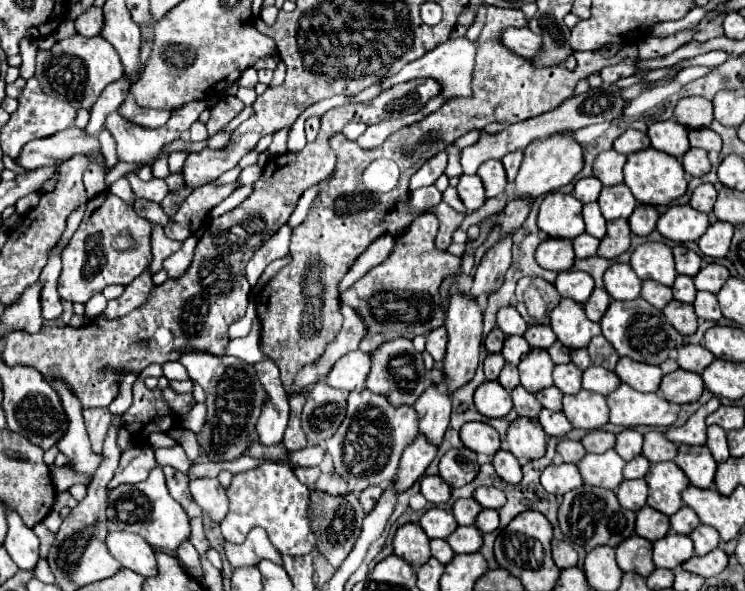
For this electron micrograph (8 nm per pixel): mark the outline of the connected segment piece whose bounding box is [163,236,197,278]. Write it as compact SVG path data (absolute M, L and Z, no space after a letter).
M189 236L185 240L183 248L179 252L175 252L173 256L169 256L163 262L163 268L169 272L169 278L177 278L177 276L181 276L187 270L187 266L193 260L193 248L195 248L195 244L197 244L197 238L195 236Z

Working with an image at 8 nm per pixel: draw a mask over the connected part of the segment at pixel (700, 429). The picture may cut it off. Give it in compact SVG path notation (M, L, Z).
M713 396L707 404L703 404L683 426L675 428L671 426L665 436L675 442L675 444L705 444L707 440L707 426L705 426L705 418L715 412L719 408L719 398Z

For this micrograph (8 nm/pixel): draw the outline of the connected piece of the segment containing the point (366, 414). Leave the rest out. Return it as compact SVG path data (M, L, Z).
M371 390L351 392L347 398L347 416L337 434L327 440L327 452L335 462L335 470L347 480L349 490L361 492L373 484L387 484L395 478L403 450L413 442L419 432L419 414L413 406L395 408L387 396L373 394Z

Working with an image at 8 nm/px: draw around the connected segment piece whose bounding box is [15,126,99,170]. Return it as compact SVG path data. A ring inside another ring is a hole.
M71 126L63 132L57 132L55 136L47 136L43 140L31 140L31 144L23 146L19 160L15 162L21 168L31 170L45 164L55 164L57 160L67 160L75 154L89 154L93 150L99 150L99 140Z

